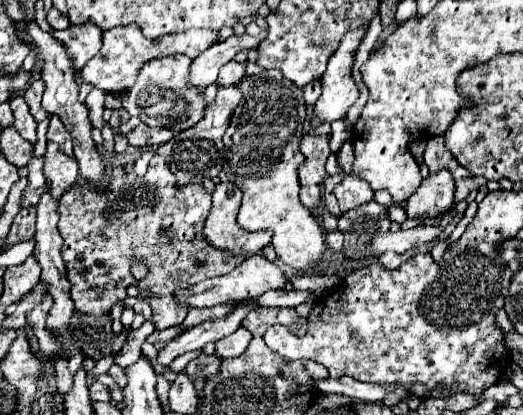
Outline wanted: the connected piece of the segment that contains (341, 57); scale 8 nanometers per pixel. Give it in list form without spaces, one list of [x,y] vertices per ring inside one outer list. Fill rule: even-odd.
[[[357,28],[357,30],[349,30],[339,48],[335,50],[335,56],[331,56],[329,64],[327,64],[327,72],[323,74],[323,94],[319,96],[319,100],[315,102],[315,118],[313,118],[313,124],[323,124],[323,122],[335,122],[335,120],[341,120],[345,118],[347,110],[355,104],[355,100],[359,98],[359,90],[355,86],[355,80],[353,80],[353,62],[355,62],[355,54],[357,54],[357,48],[359,44],[363,42],[367,34],[367,28]]]

